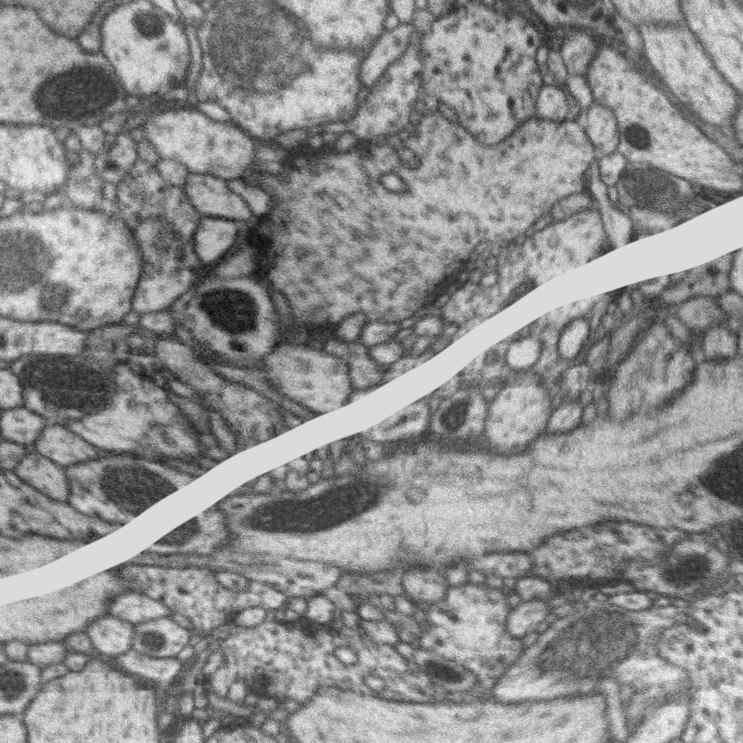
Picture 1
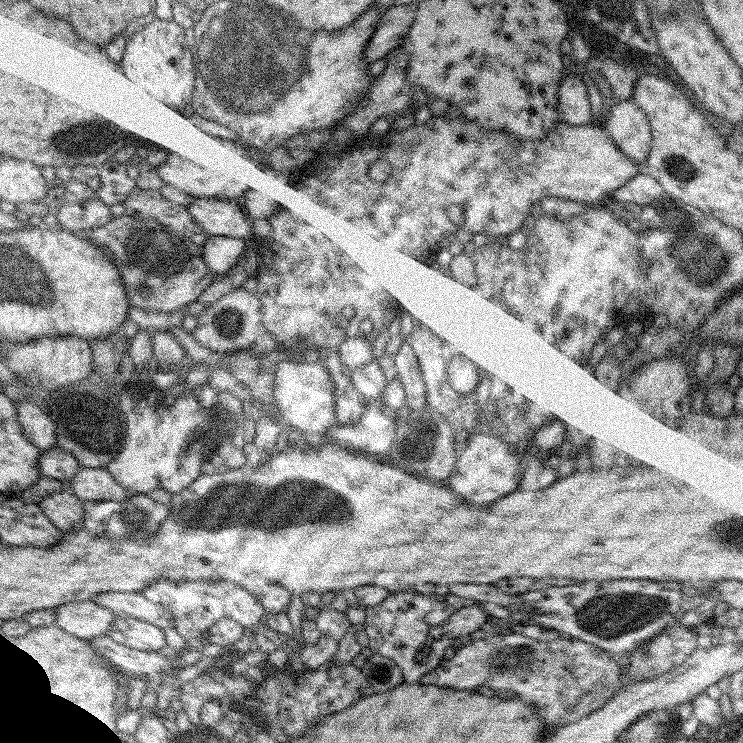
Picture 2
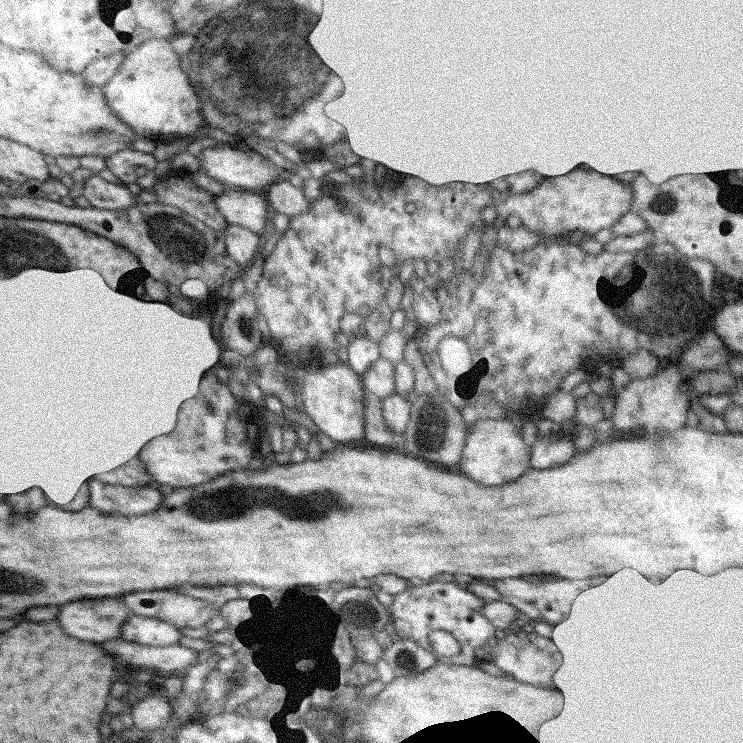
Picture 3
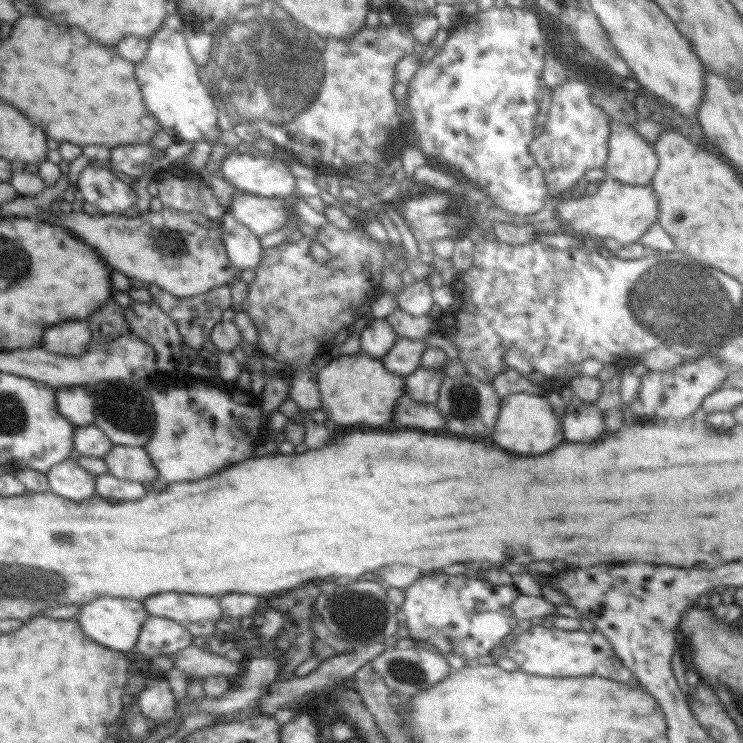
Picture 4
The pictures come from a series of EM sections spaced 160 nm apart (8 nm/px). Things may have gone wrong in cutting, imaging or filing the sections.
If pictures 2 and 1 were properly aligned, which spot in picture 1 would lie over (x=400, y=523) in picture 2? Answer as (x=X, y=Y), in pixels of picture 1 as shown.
(x=447, y=489)

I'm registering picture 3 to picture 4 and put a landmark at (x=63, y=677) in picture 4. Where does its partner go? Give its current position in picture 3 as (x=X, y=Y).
(x=53, y=673)

